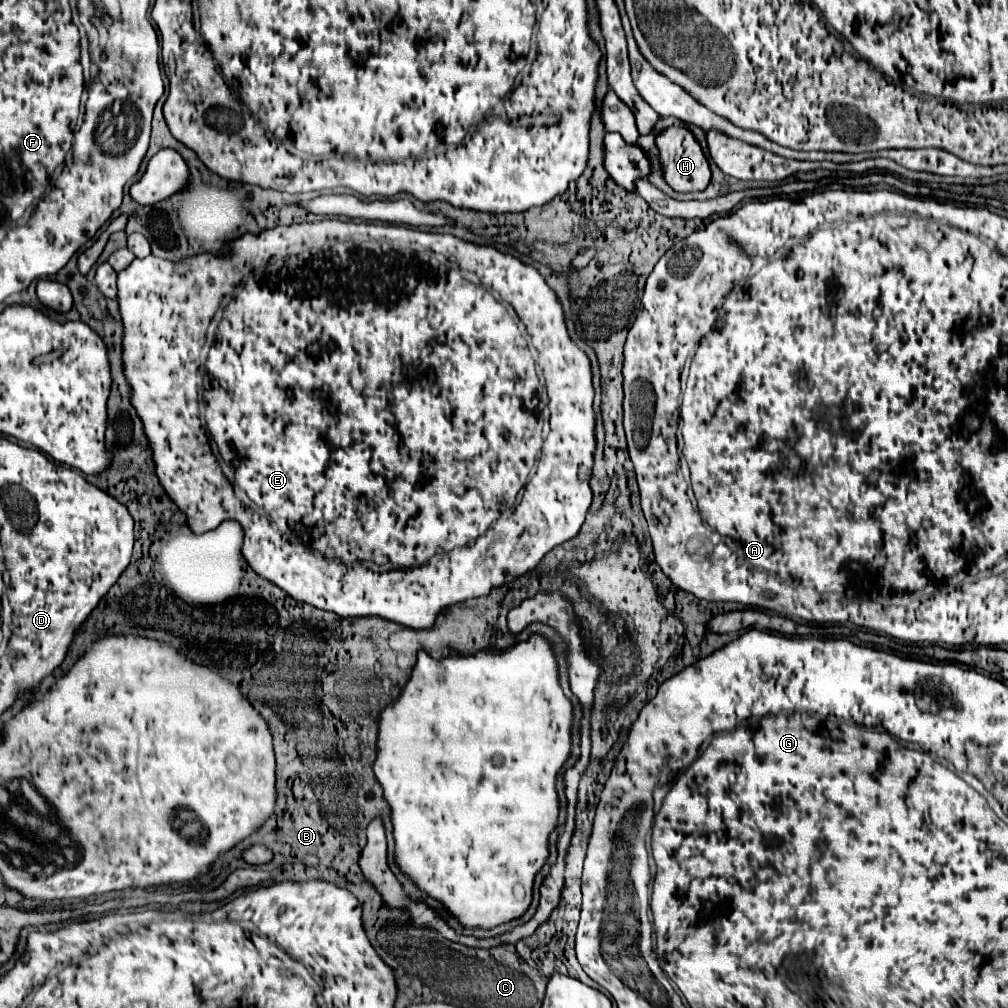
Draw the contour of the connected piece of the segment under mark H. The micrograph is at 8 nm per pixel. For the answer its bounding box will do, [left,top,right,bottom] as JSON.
[656,125,712,193]

